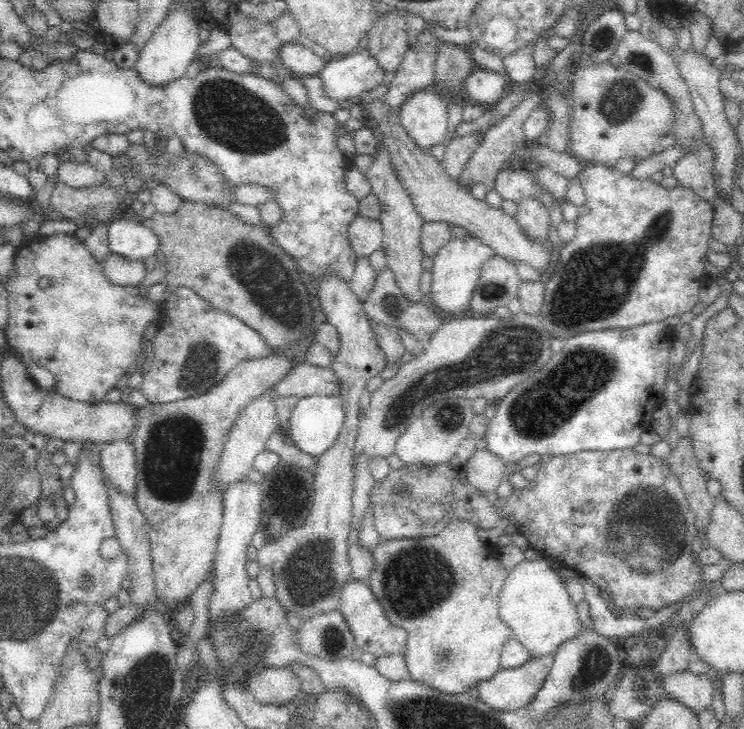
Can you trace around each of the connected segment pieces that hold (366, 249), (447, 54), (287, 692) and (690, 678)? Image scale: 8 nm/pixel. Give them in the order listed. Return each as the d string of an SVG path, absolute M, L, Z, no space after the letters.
M358 215L350 223L348 240L358 259L368 257L380 249L383 238L381 222Z
M435 41L432 44L434 62L432 62L433 84L428 92L438 93L444 103L451 98L464 108L467 102L466 84L477 69L471 50L464 45Z
M269 668L248 678L249 690L264 705L282 706L302 694L301 680L292 668Z
M686 669L669 674L661 680L662 691L692 712L699 713L710 707L712 702L712 683L704 675L696 675Z

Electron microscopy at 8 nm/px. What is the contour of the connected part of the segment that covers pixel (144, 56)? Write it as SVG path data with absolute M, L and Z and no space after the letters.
M171 5L167 17L140 49L134 69L144 85L164 90L164 88L170 88L172 82L185 77L188 66L197 56L195 51L201 42L195 24L197 21L198 19L190 17L185 8Z

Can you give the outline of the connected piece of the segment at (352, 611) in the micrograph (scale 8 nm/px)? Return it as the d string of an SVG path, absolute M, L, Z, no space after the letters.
M351 578L342 584L337 611L340 612L346 627L352 633L355 649L370 652L377 658L400 653L404 650L406 631L402 627L392 627L388 624L384 613L382 613L380 603L376 601L365 581L357 581Z

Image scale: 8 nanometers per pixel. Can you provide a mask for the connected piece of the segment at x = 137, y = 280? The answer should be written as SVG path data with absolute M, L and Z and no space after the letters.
M108 253L101 265L104 273L112 283L140 288L146 278L147 262Z

